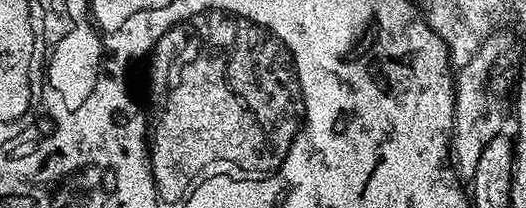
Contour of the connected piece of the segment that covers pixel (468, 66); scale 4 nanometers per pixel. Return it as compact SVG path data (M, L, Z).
M492 36L481 44L479 51L466 64L458 67L453 78L449 158L454 173L463 180L469 180L475 174L477 160L481 158L485 144L504 133L503 106L491 95L491 69L498 64L502 54L502 40L498 36Z

